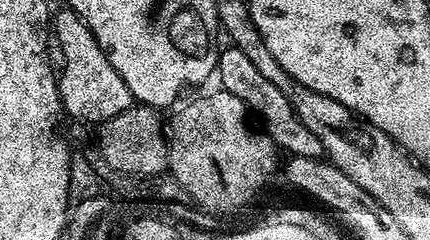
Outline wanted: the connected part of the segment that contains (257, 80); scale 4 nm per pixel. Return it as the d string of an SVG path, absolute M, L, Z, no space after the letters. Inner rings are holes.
M228 45L227 49L218 53L216 73L217 80L220 80L218 82L220 87L243 100L246 109L255 118L256 116L259 118L262 131L272 139L280 151L284 153L287 151L290 157L303 159L322 159L324 157L320 141L301 122L285 94L261 75L257 67L236 46Z

